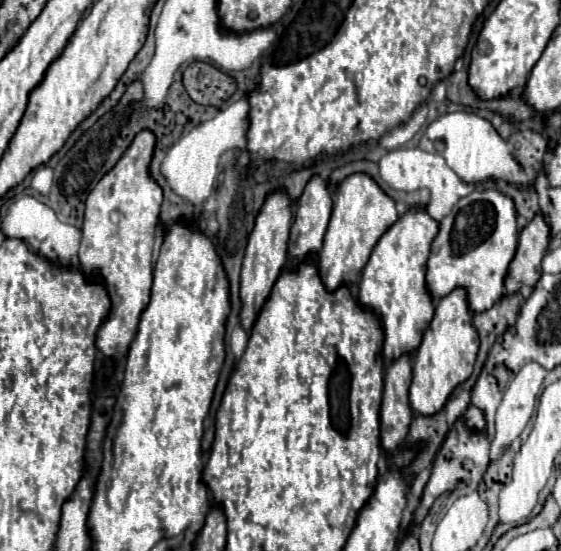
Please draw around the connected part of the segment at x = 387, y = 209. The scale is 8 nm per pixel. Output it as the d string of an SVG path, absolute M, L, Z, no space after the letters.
M353 173L345 177L335 189L335 207L329 219L329 227L323 239L323 247L319 251L319 273L323 285L333 291L341 285L353 285L359 277L375 241L399 219L395 209L395 201L377 185L373 177L367 173Z

